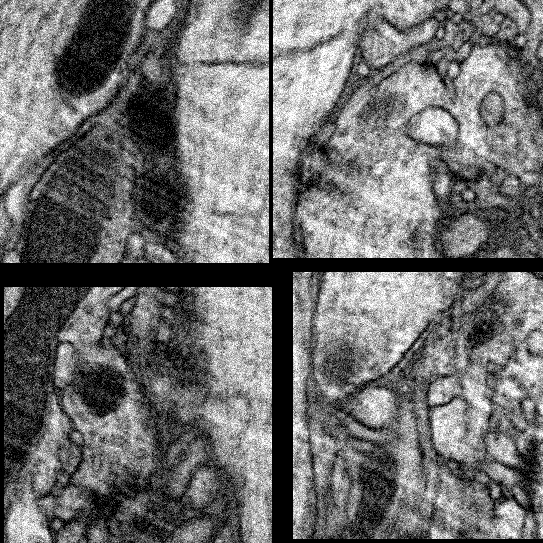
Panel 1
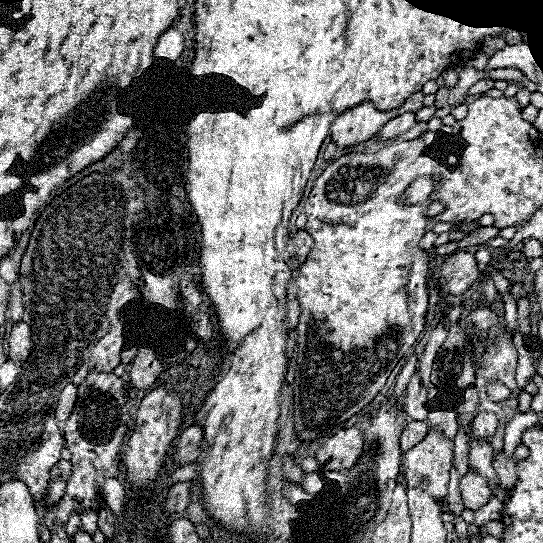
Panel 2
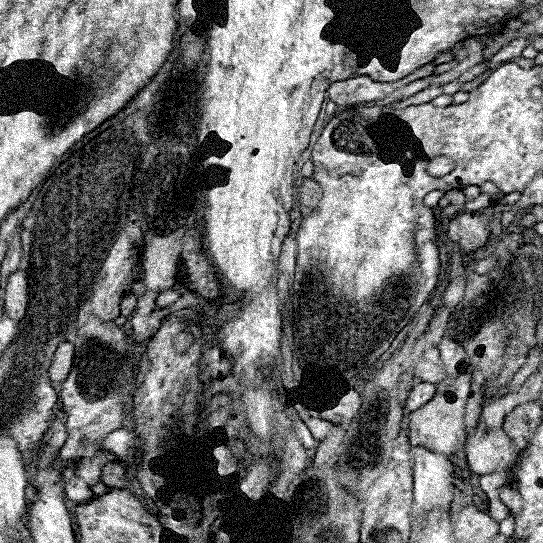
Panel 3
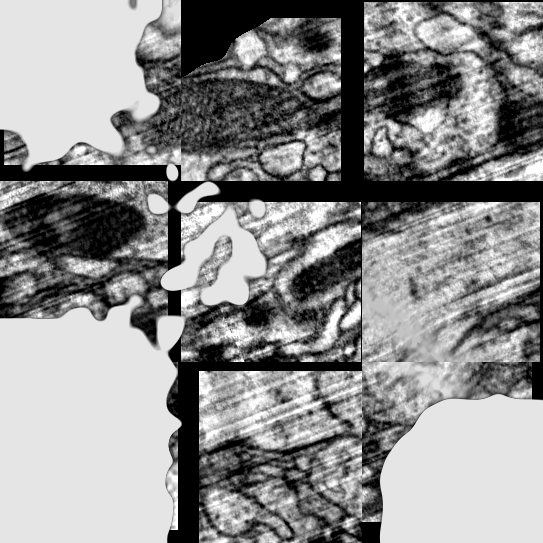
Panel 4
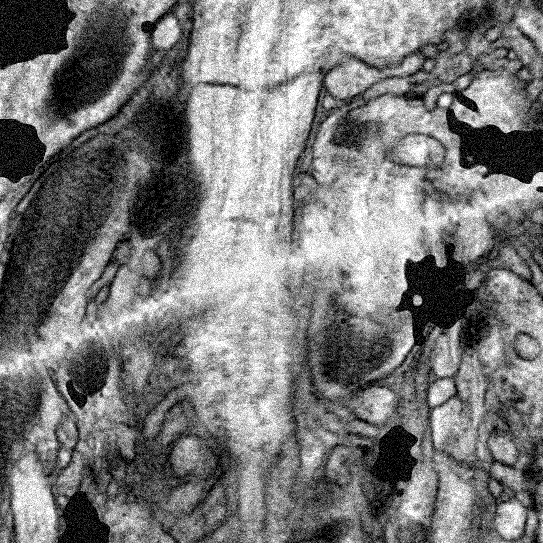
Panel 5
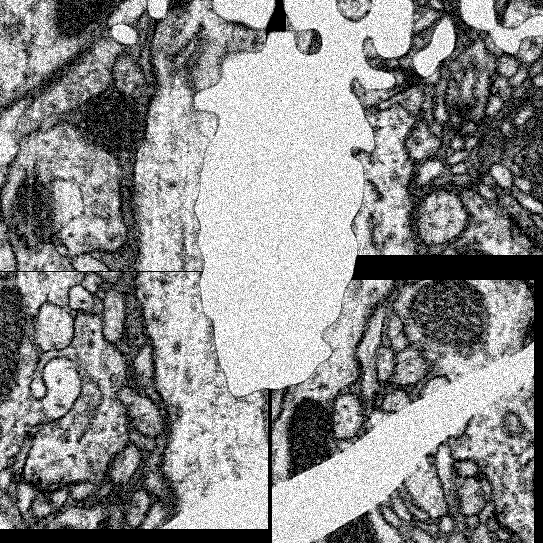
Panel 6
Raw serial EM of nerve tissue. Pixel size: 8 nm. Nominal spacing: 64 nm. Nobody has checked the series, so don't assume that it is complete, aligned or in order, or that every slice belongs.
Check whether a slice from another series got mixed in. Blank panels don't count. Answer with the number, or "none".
none

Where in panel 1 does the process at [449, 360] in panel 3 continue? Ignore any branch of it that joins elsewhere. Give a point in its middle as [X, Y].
[476, 389]

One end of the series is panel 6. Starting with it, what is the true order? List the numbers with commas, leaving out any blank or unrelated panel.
6, 4, 1, 5, 2, 3

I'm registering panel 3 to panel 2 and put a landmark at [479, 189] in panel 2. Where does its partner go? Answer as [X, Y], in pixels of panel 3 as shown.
[482, 156]

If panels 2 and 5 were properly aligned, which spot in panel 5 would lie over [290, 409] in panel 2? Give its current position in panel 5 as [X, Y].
[305, 360]

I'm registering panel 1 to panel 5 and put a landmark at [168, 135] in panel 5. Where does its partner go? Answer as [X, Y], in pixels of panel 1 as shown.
[159, 121]

